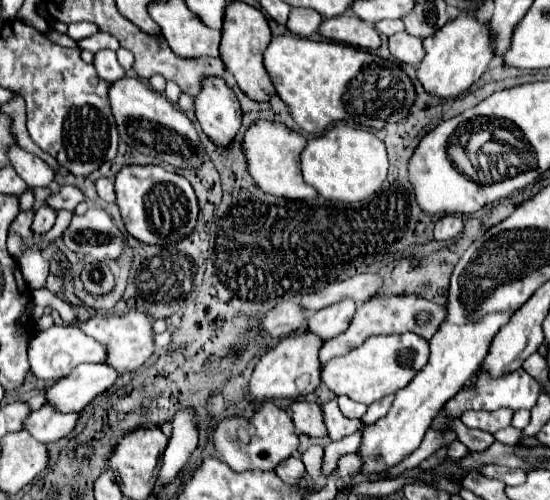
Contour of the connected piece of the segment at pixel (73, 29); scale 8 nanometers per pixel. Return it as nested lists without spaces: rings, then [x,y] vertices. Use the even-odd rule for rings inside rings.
[[[77,22],[77,24],[69,24],[69,36],[73,40],[79,40],[79,38],[87,38],[87,36],[93,36],[99,28],[91,22]]]

